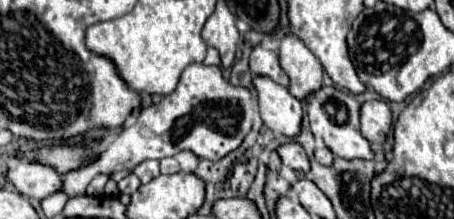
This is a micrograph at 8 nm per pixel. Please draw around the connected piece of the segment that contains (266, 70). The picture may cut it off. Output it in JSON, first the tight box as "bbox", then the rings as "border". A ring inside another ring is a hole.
{"bbox":[249,46,289,86],"border":[[[263,46],[253,48],[251,58],[249,58],[249,70],[251,70],[253,76],[267,76],[281,86],[289,86],[289,78],[279,64],[277,52],[271,52]]]}

